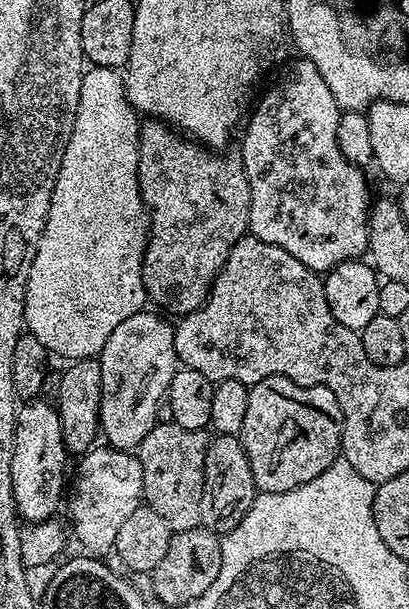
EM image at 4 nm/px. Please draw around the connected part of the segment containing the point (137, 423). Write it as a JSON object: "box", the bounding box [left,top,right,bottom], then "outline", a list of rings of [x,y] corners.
{"box":[98,309,178,452],"outline":[[[145,309],[134,313],[134,317],[126,317],[126,321],[110,333],[98,356],[102,373],[100,429],[112,447],[127,452],[139,448],[149,429],[156,426],[156,410],[159,407],[161,410],[170,381],[178,370],[173,324],[168,324],[169,320],[163,314],[151,310]]]}

